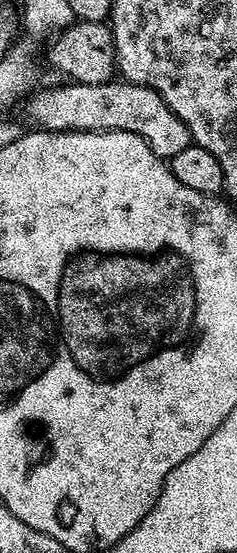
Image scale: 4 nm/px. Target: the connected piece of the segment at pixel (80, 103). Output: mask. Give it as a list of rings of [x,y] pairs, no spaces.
[[[114,79],[107,83],[94,85],[79,85],[64,83],[54,89],[38,88],[28,98],[29,117],[34,126],[45,131],[60,131],[63,129],[88,129],[90,131],[127,131],[139,135],[162,159],[172,159],[183,147],[191,143],[189,129],[167,107],[167,103],[151,87],[136,85],[124,79]]]

